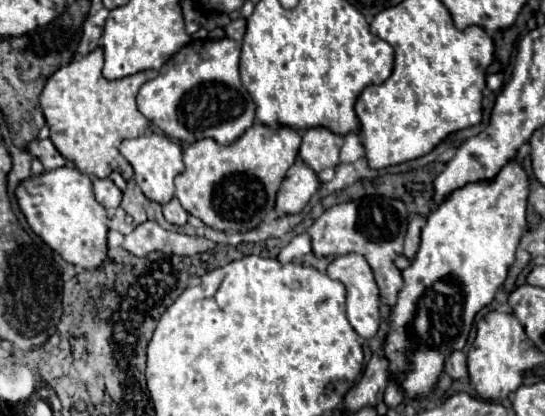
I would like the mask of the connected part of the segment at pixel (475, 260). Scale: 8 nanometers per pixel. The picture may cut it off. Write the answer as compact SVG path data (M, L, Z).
M509 160L493 180L481 180L453 190L429 214L421 232L421 248L411 266L403 270L405 286L399 292L399 300L391 312L391 328L383 344L383 354L391 364L391 380L397 380L409 398L423 398L433 390L439 374L443 372L445 356L449 356L453 350L463 350L475 314L495 298L497 288L505 282L507 270L515 262L515 250L527 224L527 196L527 172L517 160Z

